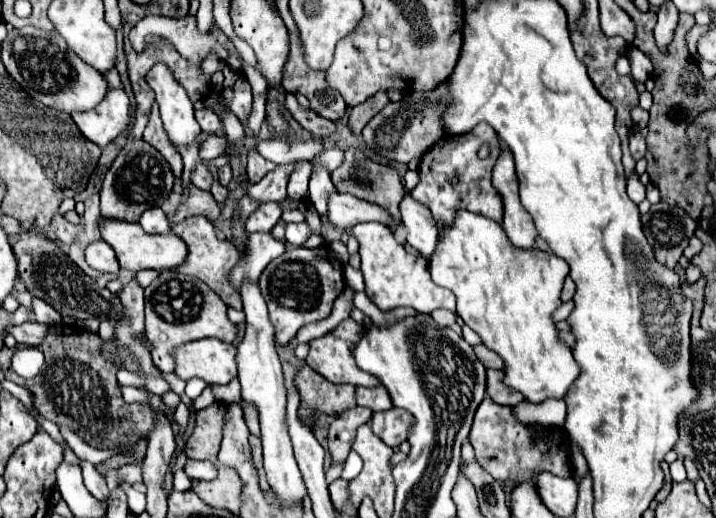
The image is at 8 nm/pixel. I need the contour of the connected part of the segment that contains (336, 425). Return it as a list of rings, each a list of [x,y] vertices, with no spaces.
[[[356,406],[352,410],[344,410],[342,414],[334,418],[334,422],[330,424],[330,432],[328,432],[328,448],[332,454],[332,464],[346,462],[352,440],[356,436],[356,428],[362,426],[364,422],[370,422],[372,414],[374,412],[370,408]]]

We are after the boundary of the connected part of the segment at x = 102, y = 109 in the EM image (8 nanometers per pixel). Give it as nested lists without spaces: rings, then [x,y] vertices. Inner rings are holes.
[[[108,88],[108,96],[96,108],[72,112],[72,120],[90,142],[104,148],[128,126],[130,100],[122,88]]]

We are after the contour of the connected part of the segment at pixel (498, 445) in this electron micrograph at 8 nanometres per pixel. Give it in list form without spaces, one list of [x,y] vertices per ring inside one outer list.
[[[484,398],[476,410],[474,424],[470,430],[470,442],[476,450],[478,464],[488,470],[494,480],[528,480],[538,472],[552,472],[556,476],[572,476],[570,470],[570,444],[568,436],[560,430],[552,432],[544,440],[534,440],[524,424],[520,424],[508,406],[494,404],[490,398]]]

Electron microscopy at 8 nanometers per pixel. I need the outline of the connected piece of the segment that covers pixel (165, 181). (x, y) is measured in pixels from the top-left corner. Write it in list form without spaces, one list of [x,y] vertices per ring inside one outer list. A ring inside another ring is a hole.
[[[138,58],[138,66],[134,72],[130,70],[130,64],[128,64],[128,76],[130,76],[130,84],[134,90],[134,98],[136,98],[136,112],[134,112],[132,128],[126,138],[126,146],[116,156],[116,160],[112,162],[112,166],[106,172],[104,182],[102,182],[102,190],[100,190],[102,218],[138,222],[138,218],[144,210],[154,208],[154,206],[162,206],[164,200],[168,200],[172,186],[174,186],[174,180],[176,180],[166,158],[156,148],[152,148],[148,142],[144,142],[144,138],[142,138],[142,130],[148,122],[150,106],[154,102],[152,88],[146,84],[146,74],[150,70],[150,64],[154,64],[154,60],[150,62],[148,58]]]

